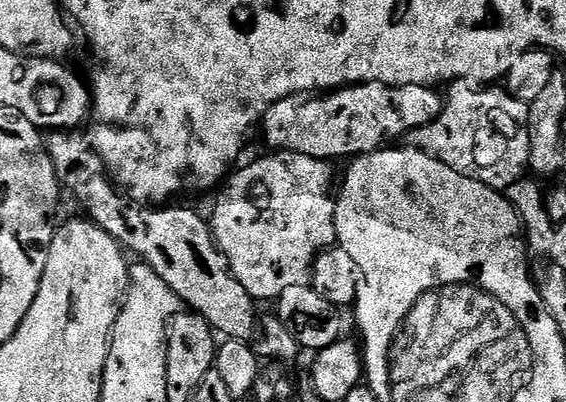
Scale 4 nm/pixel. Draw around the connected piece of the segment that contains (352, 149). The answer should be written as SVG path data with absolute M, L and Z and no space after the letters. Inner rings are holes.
M356 82L354 86L345 86L332 90L326 96L296 96L282 98L268 108L261 119L263 138L268 147L279 152L304 154L324 160L347 158L354 160L384 145L387 137L399 138L410 135L412 130L419 130L433 121L443 111L444 99L438 89L431 86L386 86L380 82Z

